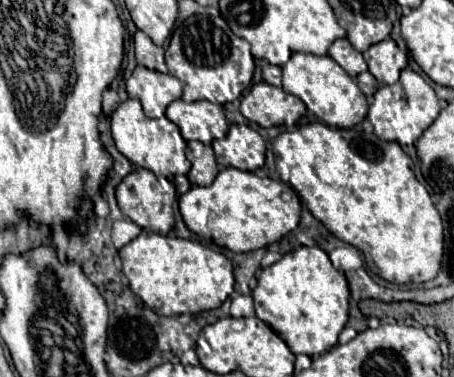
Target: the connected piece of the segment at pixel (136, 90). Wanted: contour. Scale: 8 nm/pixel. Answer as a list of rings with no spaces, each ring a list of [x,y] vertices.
[[[136,66],[132,76],[126,80],[126,92],[130,98],[142,102],[144,114],[148,118],[160,118],[166,112],[166,106],[182,96],[184,84],[172,76],[144,66]]]

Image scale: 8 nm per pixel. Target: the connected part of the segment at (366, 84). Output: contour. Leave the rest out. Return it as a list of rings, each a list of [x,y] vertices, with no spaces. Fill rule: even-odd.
[[[362,72],[356,80],[358,80],[360,90],[366,94],[366,98],[368,98],[368,100],[372,100],[374,92],[376,92],[376,90],[378,90],[378,86],[380,86],[380,84],[378,84],[378,80],[376,80],[370,72]]]

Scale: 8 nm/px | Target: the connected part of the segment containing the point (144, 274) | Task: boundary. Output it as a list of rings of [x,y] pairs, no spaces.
[[[142,230],[138,238],[120,248],[120,260],[130,290],[158,316],[180,316],[186,312],[196,314],[200,310],[214,310],[234,290],[232,262],[224,254],[184,238],[170,238]]]

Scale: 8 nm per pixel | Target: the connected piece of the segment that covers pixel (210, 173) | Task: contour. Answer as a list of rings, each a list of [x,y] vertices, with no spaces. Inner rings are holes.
[[[192,142],[188,148],[188,160],[192,164],[188,172],[188,180],[196,186],[208,186],[218,174],[218,162],[210,146]]]

